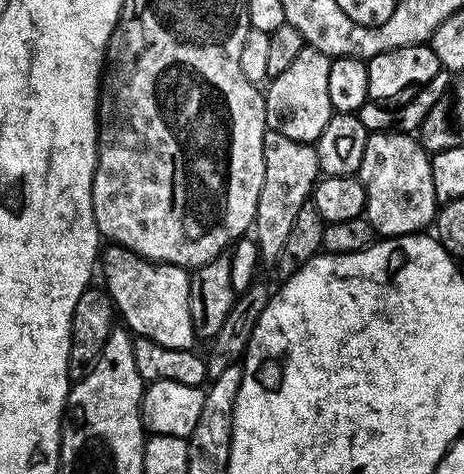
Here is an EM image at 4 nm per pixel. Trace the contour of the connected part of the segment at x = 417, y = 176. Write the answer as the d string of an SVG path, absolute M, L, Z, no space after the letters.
M375 131L363 149L359 178L365 190L365 213L374 232L381 237L415 235L434 222L439 210L431 155L412 134Z

